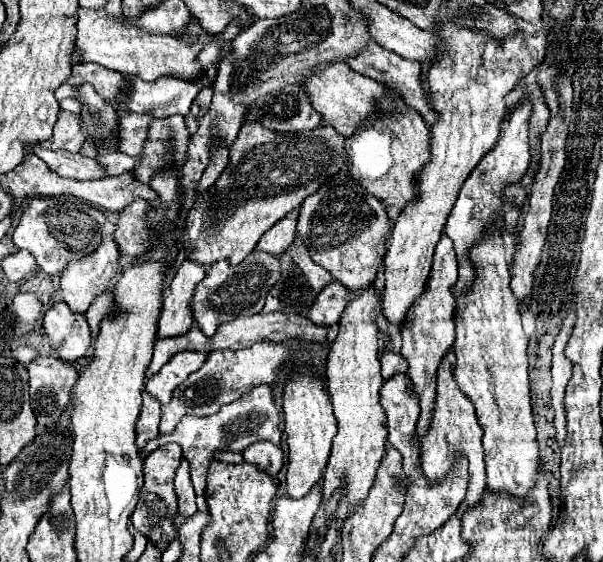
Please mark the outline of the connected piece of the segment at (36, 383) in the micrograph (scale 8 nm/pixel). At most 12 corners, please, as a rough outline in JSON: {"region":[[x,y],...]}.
{"region":[[40,355],[28,365],[38,427],[56,423],[78,369]]}

